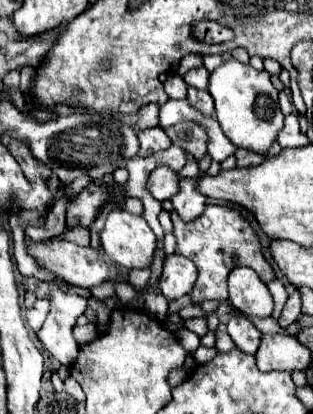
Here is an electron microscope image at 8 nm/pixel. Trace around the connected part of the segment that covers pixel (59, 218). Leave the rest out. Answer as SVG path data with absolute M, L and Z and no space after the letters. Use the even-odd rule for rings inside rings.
M63 196L53 203L52 209L47 213L46 222L41 227L28 226L25 230L32 241L39 242L62 235L66 230L66 206L68 198Z

